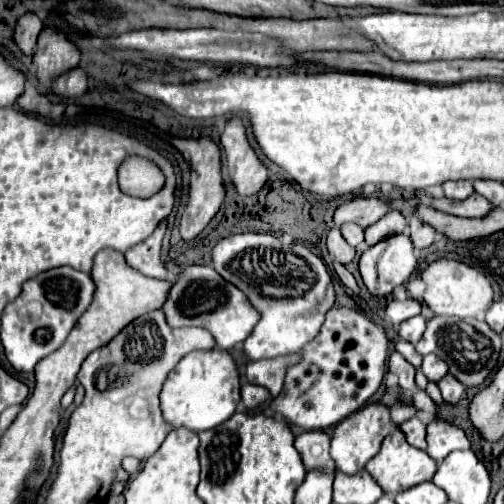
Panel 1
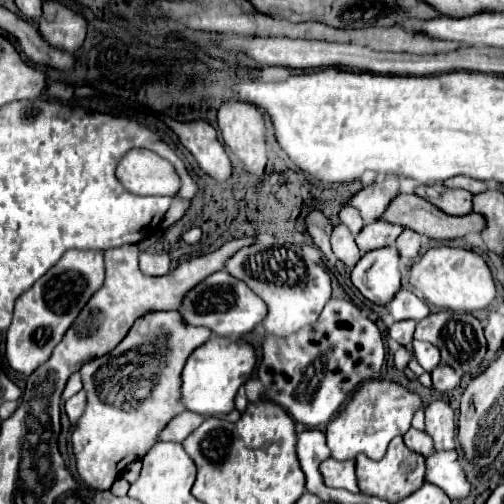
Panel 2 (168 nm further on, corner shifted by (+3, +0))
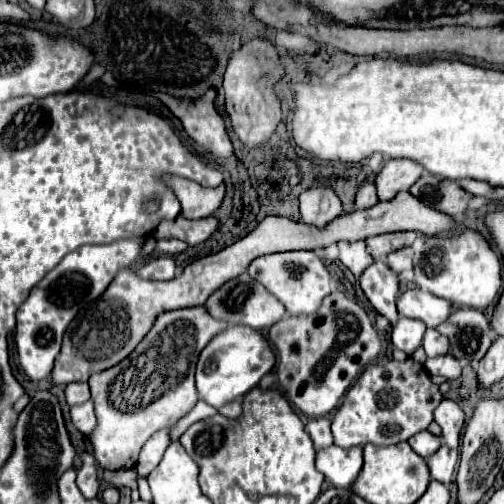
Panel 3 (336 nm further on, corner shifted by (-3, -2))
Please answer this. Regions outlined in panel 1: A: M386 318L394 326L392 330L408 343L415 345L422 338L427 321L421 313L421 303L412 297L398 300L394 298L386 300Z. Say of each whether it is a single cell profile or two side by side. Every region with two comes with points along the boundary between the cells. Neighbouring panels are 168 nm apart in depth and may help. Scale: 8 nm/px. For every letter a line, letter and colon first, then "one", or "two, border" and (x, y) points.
A: two, border (419, 315), (413, 315), (405, 319), (395, 331)

